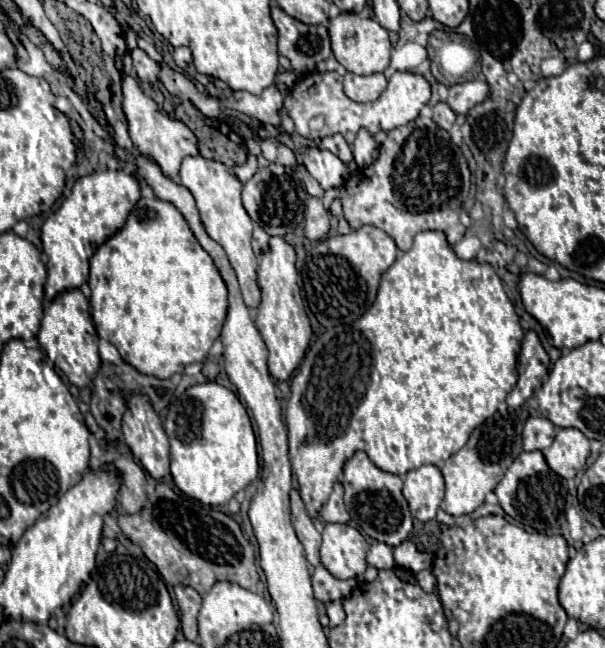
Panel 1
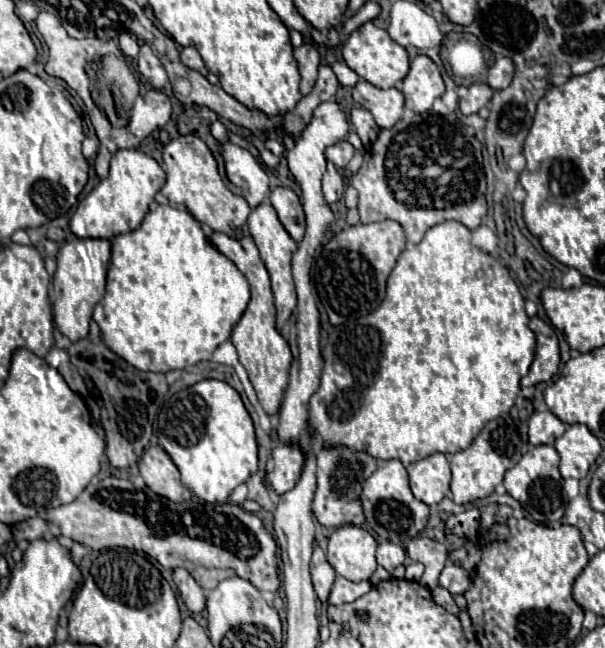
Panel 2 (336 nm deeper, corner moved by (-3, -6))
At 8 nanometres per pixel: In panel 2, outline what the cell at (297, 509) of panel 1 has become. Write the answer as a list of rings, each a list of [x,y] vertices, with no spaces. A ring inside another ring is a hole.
[[[315,546],[313,558],[311,558],[311,578],[313,578],[313,586],[315,586],[315,592],[321,602],[327,602],[329,592],[335,582],[335,576],[337,576],[337,572],[327,562],[323,550],[319,546]]]

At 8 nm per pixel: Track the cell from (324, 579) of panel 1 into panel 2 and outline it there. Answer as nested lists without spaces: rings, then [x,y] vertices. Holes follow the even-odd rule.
[[[337,576],[333,590],[329,594],[329,604],[345,604],[345,602],[355,602],[357,598],[361,598],[363,594],[367,594],[367,590],[371,588],[371,582],[351,582],[343,576]]]

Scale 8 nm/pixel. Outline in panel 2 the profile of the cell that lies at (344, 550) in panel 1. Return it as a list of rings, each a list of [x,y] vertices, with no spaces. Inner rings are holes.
[[[341,526],[329,536],[327,562],[333,570],[353,582],[369,580],[377,568],[377,542],[359,526]]]

